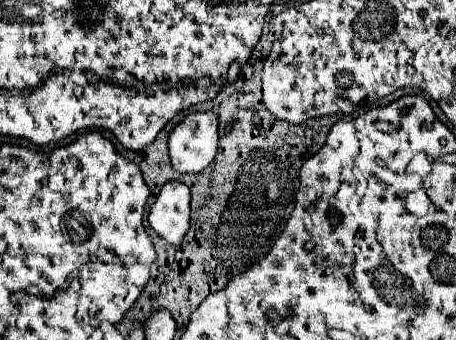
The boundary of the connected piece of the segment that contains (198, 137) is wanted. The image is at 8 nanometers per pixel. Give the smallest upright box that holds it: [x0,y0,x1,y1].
[170,112,218,174]

